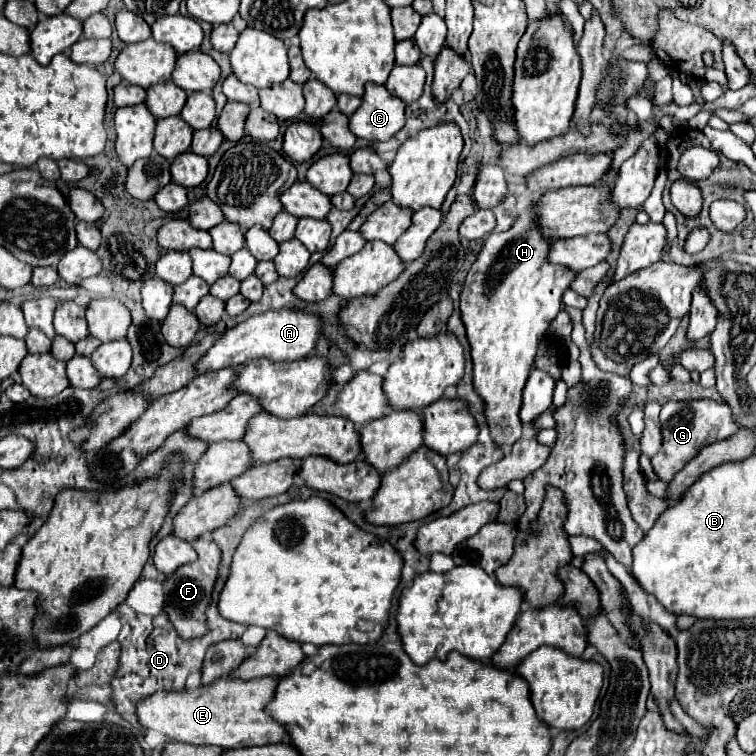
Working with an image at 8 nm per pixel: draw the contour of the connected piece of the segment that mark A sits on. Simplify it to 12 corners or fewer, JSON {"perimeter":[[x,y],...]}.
{"perimeter":[[298,310],[256,314],[228,328],[196,372],[256,358],[292,362],[320,338]]}

